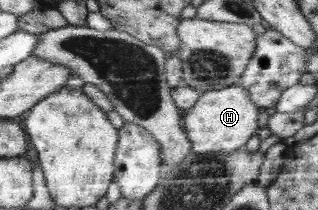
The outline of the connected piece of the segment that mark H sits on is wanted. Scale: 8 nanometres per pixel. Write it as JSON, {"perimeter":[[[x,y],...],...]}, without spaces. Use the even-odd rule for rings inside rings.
{"perimeter":[[[238,84],[202,93],[192,108],[183,111],[182,116],[182,126],[192,143],[191,152],[206,154],[224,151],[230,154],[240,150],[258,128],[256,105],[247,89]]]}

